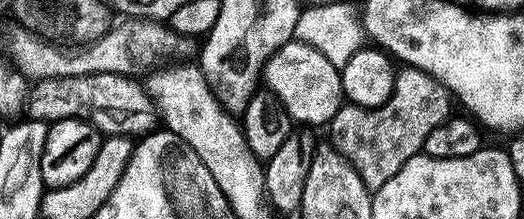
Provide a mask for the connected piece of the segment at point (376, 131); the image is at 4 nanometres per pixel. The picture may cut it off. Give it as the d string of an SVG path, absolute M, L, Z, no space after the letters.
M411 66L401 67L396 74L396 89L385 104L377 108L359 108L357 104L348 102L338 110L338 114L334 114L330 125L331 147L352 165L365 188L378 189L382 182L394 178L409 158L421 155L426 134L430 134L430 130L450 114L448 100L448 89L427 72Z

